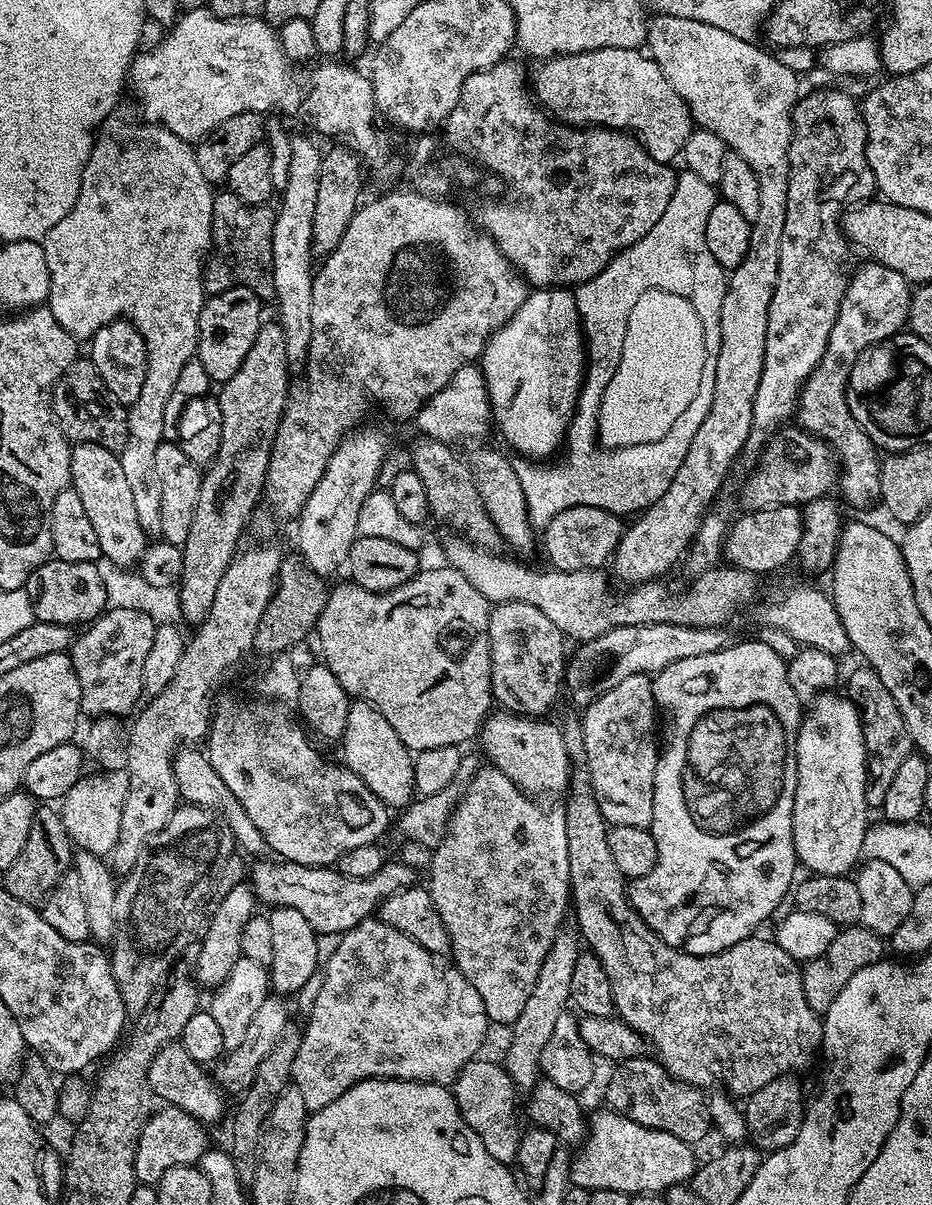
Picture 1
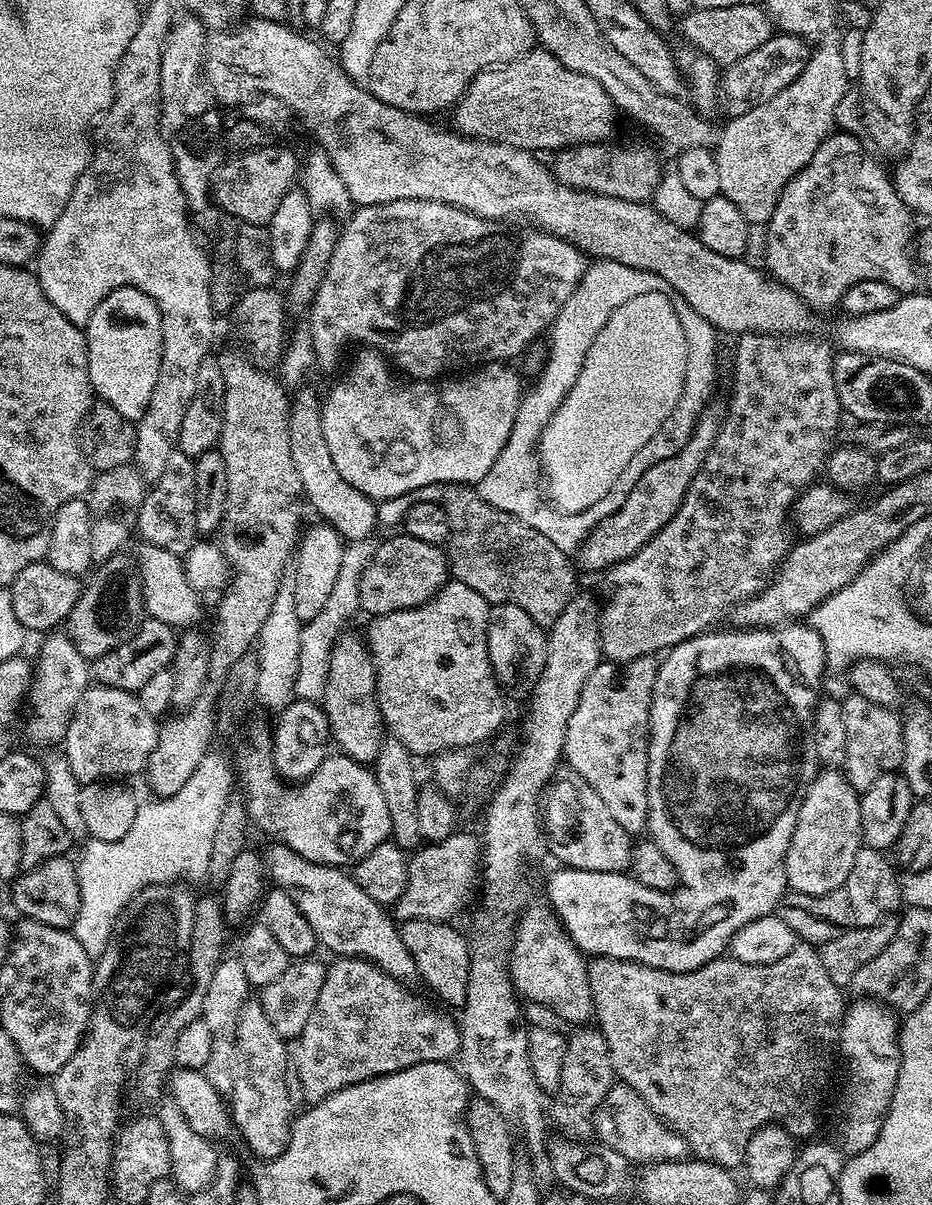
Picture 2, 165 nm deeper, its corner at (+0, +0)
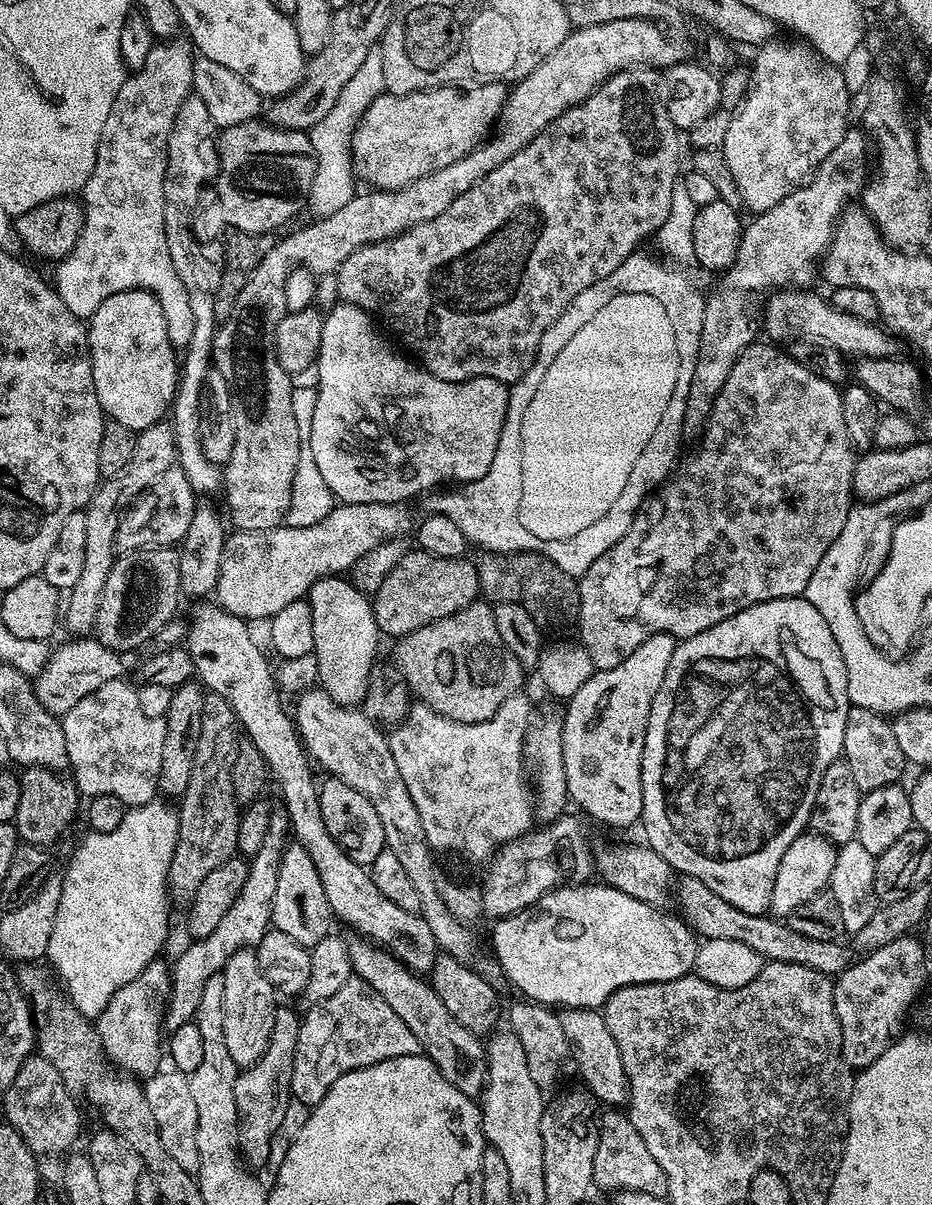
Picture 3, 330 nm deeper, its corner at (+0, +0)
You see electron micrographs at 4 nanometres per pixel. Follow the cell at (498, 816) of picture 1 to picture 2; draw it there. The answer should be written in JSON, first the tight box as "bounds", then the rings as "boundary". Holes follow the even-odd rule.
{"bounds":[508,902,594,1026],"boundary":[[[532,902],[524,909],[519,923],[516,925],[516,936],[512,939],[512,950],[508,953],[508,973],[512,976],[512,987],[515,988],[517,997],[523,998],[525,1001],[533,1000],[534,1002],[542,1002],[542,1006],[550,1006],[550,1010],[554,1010],[554,1014],[558,1014],[558,1018],[562,1018],[565,1025],[584,1026],[593,1019],[594,1009],[592,1006],[592,995],[590,994],[588,960],[580,949],[576,947],[575,942],[568,937],[568,931],[561,928],[559,920],[557,920],[555,915],[550,911],[547,903],[540,902],[540,904],[536,904],[536,902]]]}

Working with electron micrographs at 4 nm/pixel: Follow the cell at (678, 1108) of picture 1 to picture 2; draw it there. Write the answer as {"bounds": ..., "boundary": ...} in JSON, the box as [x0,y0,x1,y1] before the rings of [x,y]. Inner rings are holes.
{"bounds":[594,1083,689,1162],"boundary":[[[613,1083],[611,1090],[602,1098],[594,1121],[594,1136],[607,1148],[618,1150],[622,1158],[630,1162],[655,1162],[657,1160],[682,1160],[689,1155],[688,1143],[676,1131],[650,1110],[650,1106],[629,1084]]]}

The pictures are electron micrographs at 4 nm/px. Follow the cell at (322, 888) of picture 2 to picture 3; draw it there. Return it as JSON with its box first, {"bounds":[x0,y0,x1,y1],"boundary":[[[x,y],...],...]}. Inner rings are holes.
{"bounds":[348,938,487,1098],"boundary":[[[360,938],[357,944],[349,943],[348,953],[352,970],[360,979],[366,981],[382,998],[386,998],[386,1006],[410,1026],[410,1034],[418,1038],[423,1055],[429,1056],[438,1066],[440,1073],[448,1079],[462,1094],[476,1098],[484,1091],[484,1081],[487,1075],[486,1048],[481,1037],[474,1035],[438,998],[438,994],[433,990],[431,983],[427,979],[421,978],[417,973],[397,960],[387,948],[381,948],[375,942]]]}

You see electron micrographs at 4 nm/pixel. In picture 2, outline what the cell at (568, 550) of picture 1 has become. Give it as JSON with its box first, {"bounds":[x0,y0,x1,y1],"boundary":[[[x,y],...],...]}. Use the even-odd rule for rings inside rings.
{"bounds":[574,406,721,573],"boundary":[[[715,406],[705,408],[704,413],[698,418],[698,422],[694,426],[694,434],[690,434],[686,446],[682,446],[682,450],[678,450],[678,454],[674,454],[674,458],[666,458],[666,462],[654,462],[654,466],[650,466],[650,470],[646,470],[646,474],[642,474],[642,478],[638,478],[638,486],[634,486],[634,490],[630,490],[623,506],[614,514],[610,514],[610,518],[603,520],[576,547],[574,564],[581,573],[600,571],[603,573],[618,562],[638,554],[638,550],[642,550],[642,546],[646,546],[646,542],[653,540],[656,537],[656,532],[662,530],[666,526],[666,522],[670,522],[670,518],[674,518],[674,514],[686,498],[686,490],[690,490],[690,482],[694,482],[694,474],[698,474],[698,470],[702,470],[702,462],[706,462],[706,458],[718,438],[721,423],[721,409],[718,410]]]}

